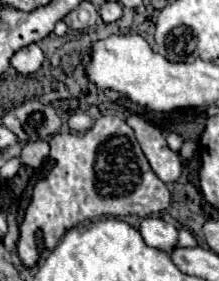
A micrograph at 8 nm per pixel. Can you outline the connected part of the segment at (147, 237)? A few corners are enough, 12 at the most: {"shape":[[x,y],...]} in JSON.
{"shape":[[145,218],[139,232],[153,248],[173,252],[179,230],[161,218]]}

